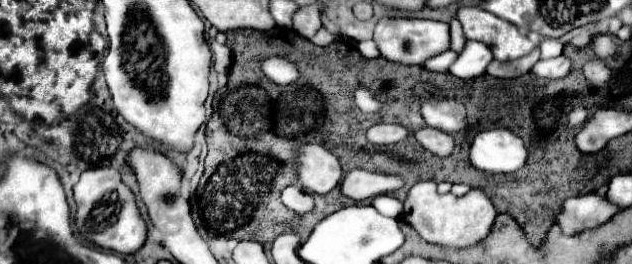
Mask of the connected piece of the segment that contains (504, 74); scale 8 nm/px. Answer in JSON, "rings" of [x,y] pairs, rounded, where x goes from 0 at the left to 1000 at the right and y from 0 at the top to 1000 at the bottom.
{"rings":[[[847,182],[843,197],[837,197],[834,212],[828,220],[818,220],[818,227],[809,227],[809,235],[777,235],[774,258],[771,258],[771,280],[777,288],[786,288],[786,295],[818,295],[818,288],[828,288],[840,265],[840,250],[853,227],[853,182]]]}

